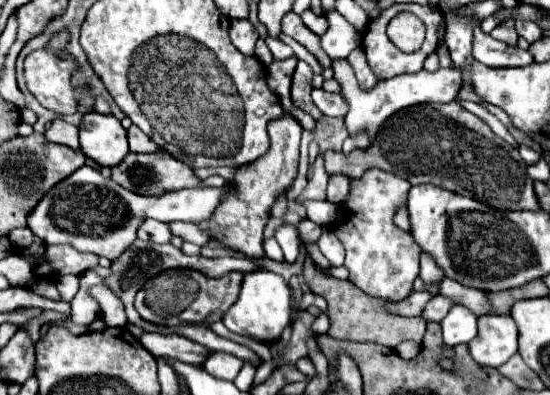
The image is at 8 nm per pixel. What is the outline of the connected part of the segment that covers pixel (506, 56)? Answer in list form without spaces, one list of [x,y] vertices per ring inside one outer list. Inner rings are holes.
[[[476,22],[476,30],[472,30],[474,40],[472,40],[472,56],[486,64],[486,66],[528,66],[534,62],[532,54],[528,50],[512,48],[508,44],[492,40],[492,36],[486,36],[480,28],[480,22]]]

